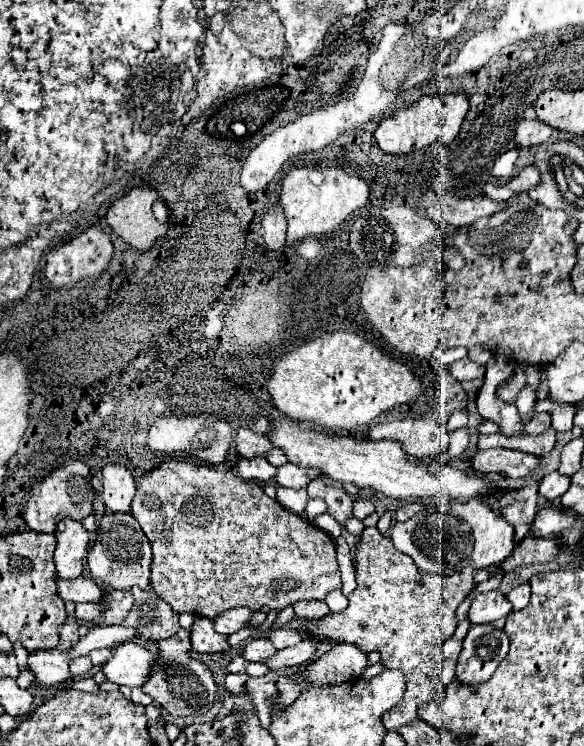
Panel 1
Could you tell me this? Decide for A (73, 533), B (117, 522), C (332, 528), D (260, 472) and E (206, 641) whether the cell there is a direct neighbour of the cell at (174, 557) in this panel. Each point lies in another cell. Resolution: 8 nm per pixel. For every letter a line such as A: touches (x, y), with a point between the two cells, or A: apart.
A: apart
B: touches (149, 543)
C: touches (322, 530)
D: touches (248, 480)
E: touches (203, 616)

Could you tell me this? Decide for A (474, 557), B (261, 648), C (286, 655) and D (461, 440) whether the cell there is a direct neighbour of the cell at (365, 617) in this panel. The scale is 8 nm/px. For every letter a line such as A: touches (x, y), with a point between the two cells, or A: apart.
A: touches (427, 571)
B: apart
C: touches (312, 639)
D: apart

